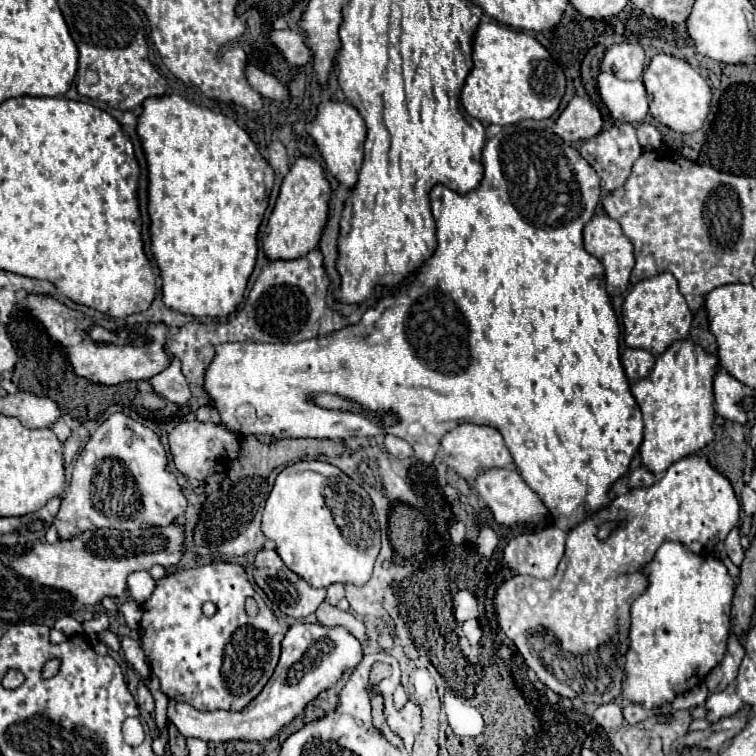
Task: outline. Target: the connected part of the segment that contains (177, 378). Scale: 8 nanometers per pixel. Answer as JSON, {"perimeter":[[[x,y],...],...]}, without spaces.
{"perimeter":[[[172,357],[170,365],[150,379],[150,385],[158,395],[172,403],[186,403],[190,399],[190,389],[186,377],[180,371],[180,359]]]}

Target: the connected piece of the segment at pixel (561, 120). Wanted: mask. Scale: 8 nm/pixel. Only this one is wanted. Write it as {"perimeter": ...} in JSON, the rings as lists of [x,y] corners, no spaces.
{"perimeter":[[[574,97],[556,119],[552,131],[566,143],[590,139],[602,129],[602,115],[588,97]]]}

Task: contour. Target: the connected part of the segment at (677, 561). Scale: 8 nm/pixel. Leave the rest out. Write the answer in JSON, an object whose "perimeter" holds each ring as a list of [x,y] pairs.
{"perimeter":[[[678,541],[662,543],[642,571],[648,577],[648,587],[632,603],[628,677],[622,695],[632,703],[654,707],[700,685],[724,659],[734,579],[720,559],[692,553]]]}

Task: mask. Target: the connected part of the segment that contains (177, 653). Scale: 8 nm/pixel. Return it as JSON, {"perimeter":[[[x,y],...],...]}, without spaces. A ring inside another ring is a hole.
{"perimeter":[[[212,563],[212,565],[204,565],[204,567],[196,567],[196,569],[182,569],[182,571],[176,571],[168,577],[162,577],[156,581],[156,587],[152,591],[152,595],[142,603],[142,621],[140,621],[140,645],[146,653],[146,659],[148,659],[148,665],[150,665],[150,671],[152,675],[156,675],[160,679],[160,691],[166,693],[170,699],[176,699],[176,701],[184,701],[188,705],[192,705],[194,709],[200,709],[200,711],[216,711],[216,709],[224,709],[224,711],[242,711],[254,697],[260,695],[260,691],[264,689],[264,685],[268,683],[268,679],[272,677],[276,665],[278,665],[278,659],[280,659],[280,643],[284,639],[284,629],[278,625],[278,619],[274,617],[274,613],[270,611],[270,607],[266,607],[266,603],[262,601],[262,597],[252,589],[248,577],[246,577],[246,571],[244,567],[240,565],[232,565],[232,563]],[[252,597],[256,603],[258,603],[258,615],[256,617],[250,617],[246,611],[244,611],[244,605],[246,605],[246,599]],[[206,601],[212,601],[216,607],[218,607],[218,613],[214,617],[206,617],[202,615],[202,605]]]}

